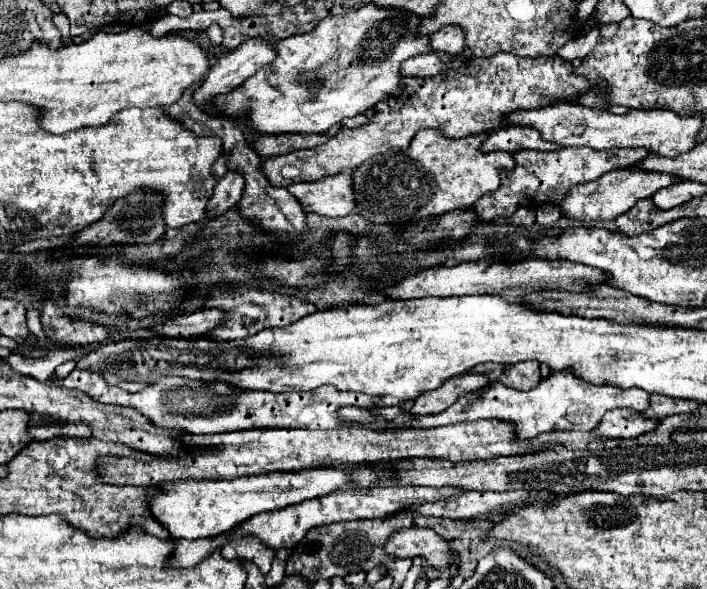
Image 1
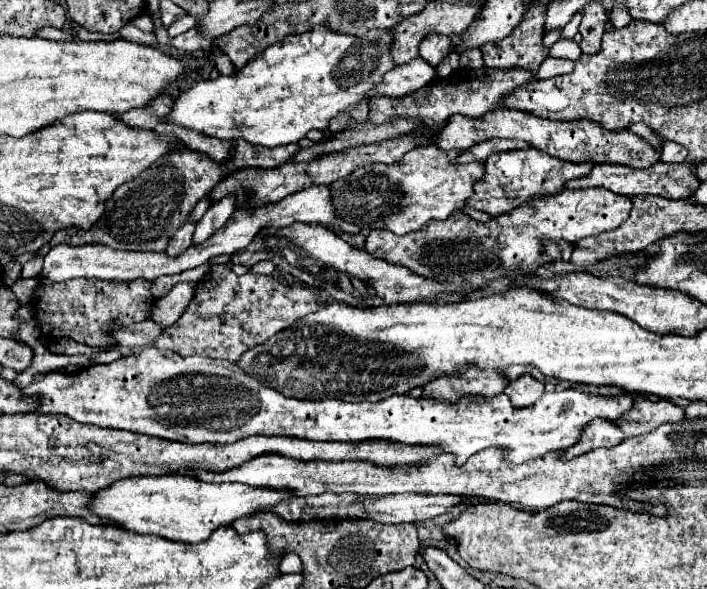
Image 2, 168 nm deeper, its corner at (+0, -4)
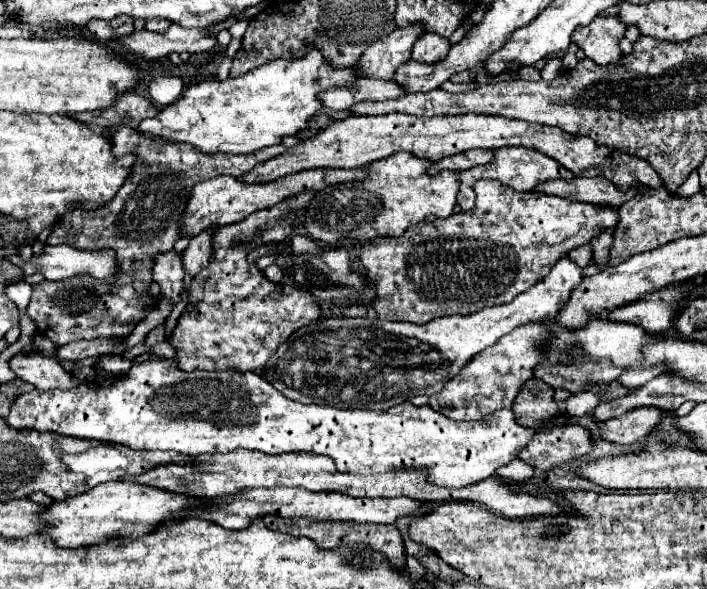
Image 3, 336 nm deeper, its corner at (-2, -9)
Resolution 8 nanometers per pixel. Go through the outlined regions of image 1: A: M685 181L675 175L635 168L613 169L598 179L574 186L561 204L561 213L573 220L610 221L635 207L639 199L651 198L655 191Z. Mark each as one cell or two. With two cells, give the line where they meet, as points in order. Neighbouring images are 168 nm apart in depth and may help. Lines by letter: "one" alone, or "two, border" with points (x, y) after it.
A: one

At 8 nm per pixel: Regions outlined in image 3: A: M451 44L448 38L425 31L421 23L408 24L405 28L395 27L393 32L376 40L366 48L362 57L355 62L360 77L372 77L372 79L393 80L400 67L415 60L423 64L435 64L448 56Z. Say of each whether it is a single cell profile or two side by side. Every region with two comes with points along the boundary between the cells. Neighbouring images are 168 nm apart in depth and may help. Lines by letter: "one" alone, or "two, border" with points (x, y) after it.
A: two, border (425, 31), (411, 47), (412, 59)

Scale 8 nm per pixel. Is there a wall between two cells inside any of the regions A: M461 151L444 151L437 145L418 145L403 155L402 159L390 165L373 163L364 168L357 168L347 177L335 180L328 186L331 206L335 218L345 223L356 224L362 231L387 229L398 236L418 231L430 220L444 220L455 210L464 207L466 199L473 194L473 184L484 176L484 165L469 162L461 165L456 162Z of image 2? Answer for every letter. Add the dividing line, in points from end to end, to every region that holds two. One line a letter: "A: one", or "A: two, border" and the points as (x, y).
A: one

